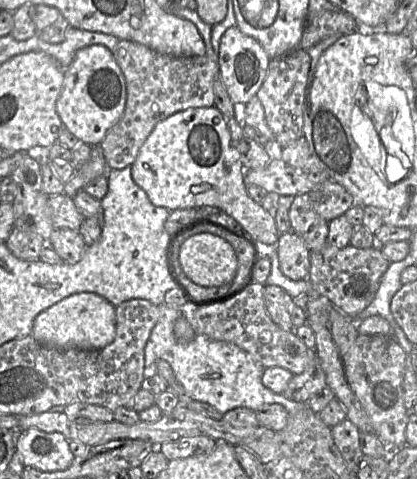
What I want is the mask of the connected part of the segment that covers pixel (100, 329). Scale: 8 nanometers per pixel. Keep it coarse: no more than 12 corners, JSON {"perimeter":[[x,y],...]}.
{"perimeter":[[73,294],[41,312],[32,336],[98,350],[116,334],[116,307]]}

